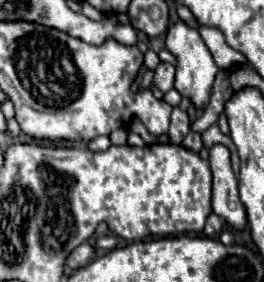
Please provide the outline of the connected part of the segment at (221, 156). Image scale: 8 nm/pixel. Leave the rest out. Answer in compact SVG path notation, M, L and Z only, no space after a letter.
M221 144L213 146L209 150L209 166L213 172L213 212L235 230L243 230L247 226L247 212L239 200L229 150Z

